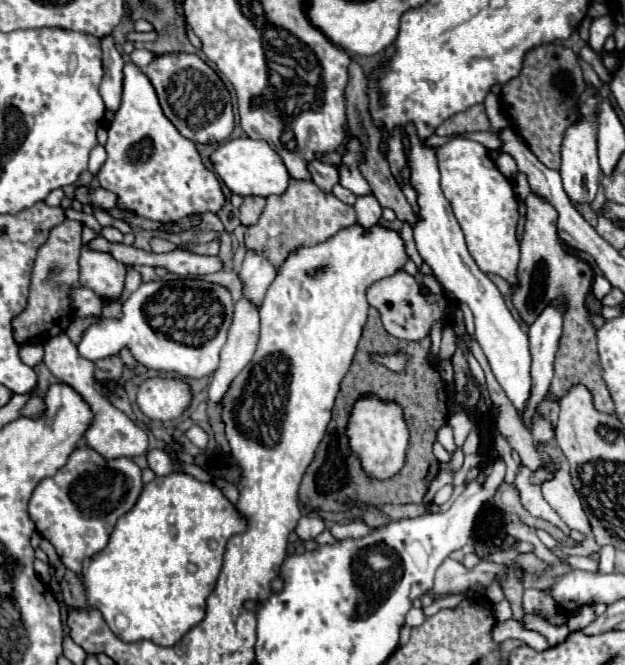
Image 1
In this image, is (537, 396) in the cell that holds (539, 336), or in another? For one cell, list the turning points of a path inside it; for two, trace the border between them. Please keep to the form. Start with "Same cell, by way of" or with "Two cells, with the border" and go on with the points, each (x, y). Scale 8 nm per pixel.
Same cell, by way of (536, 356)

